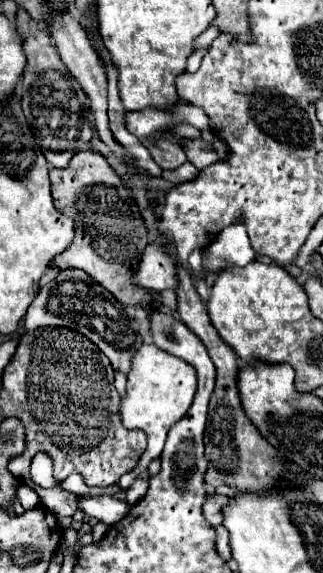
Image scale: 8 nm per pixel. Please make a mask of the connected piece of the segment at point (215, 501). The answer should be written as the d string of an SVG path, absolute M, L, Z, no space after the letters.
M206 495L206 501L202 505L202 513L204 513L204 519L210 523L210 525L220 525L220 509L224 507L224 503L228 503L228 497L222 497L222 495Z

